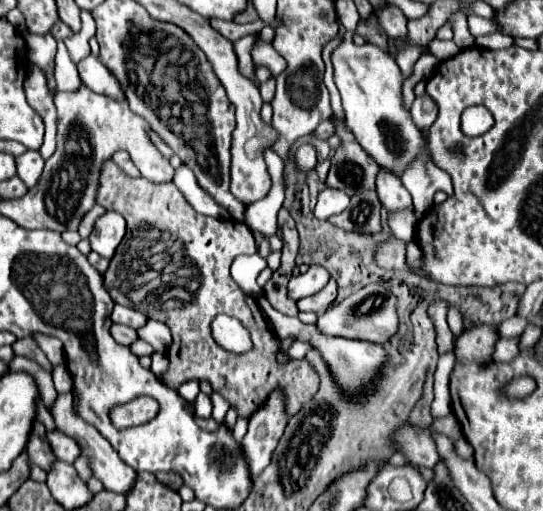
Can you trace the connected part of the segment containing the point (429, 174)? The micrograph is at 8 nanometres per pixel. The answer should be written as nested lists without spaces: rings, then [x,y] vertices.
[[[417,156],[403,172],[401,176],[403,186],[413,194],[413,206],[417,220],[431,208],[433,194],[437,190],[445,190],[448,196],[452,196],[451,178],[443,170],[439,170],[429,156]]]

